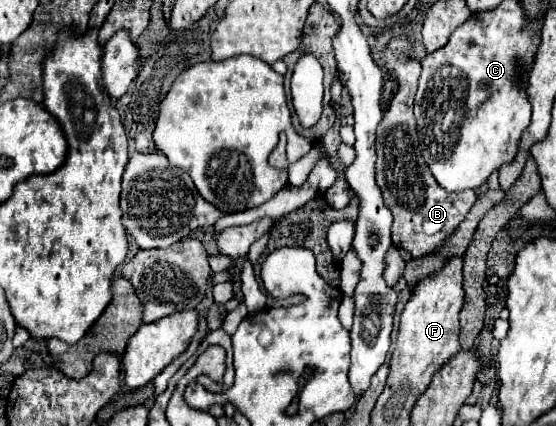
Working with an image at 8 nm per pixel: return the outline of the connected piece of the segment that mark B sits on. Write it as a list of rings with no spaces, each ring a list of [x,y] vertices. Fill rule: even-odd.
[[[395,37],[385,51],[385,63],[389,75],[399,81],[399,89],[393,95],[381,127],[377,129],[377,185],[383,191],[385,205],[393,211],[393,245],[405,249],[413,259],[435,253],[443,241],[455,231],[455,227],[465,219],[473,207],[477,195],[473,191],[465,193],[445,193],[433,181],[429,167],[425,165],[421,151],[417,147],[417,131],[413,117],[413,97],[417,91],[417,79],[421,73],[421,63],[407,57],[409,37]]]

